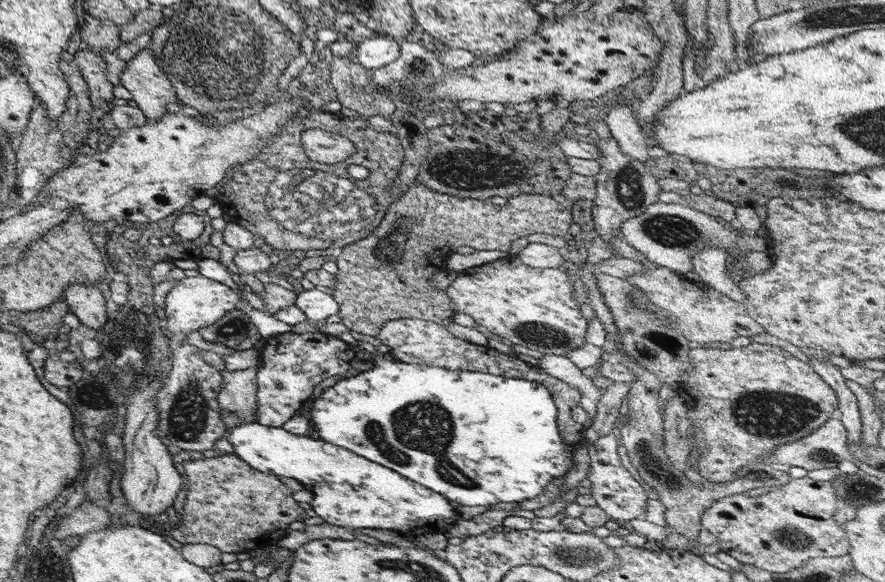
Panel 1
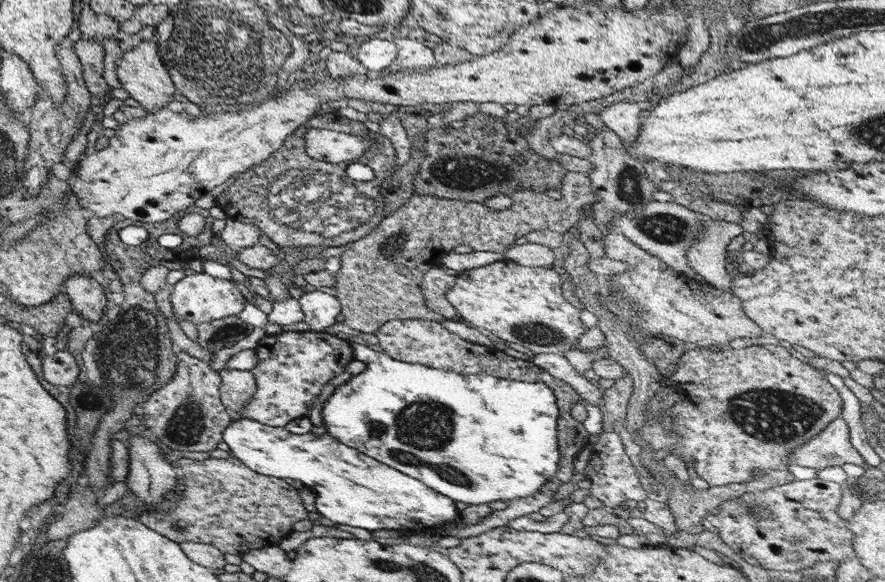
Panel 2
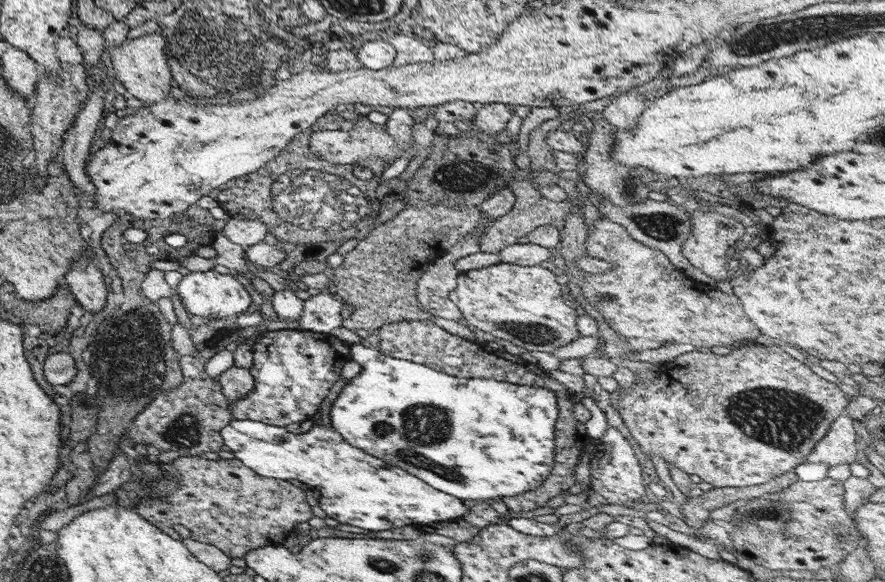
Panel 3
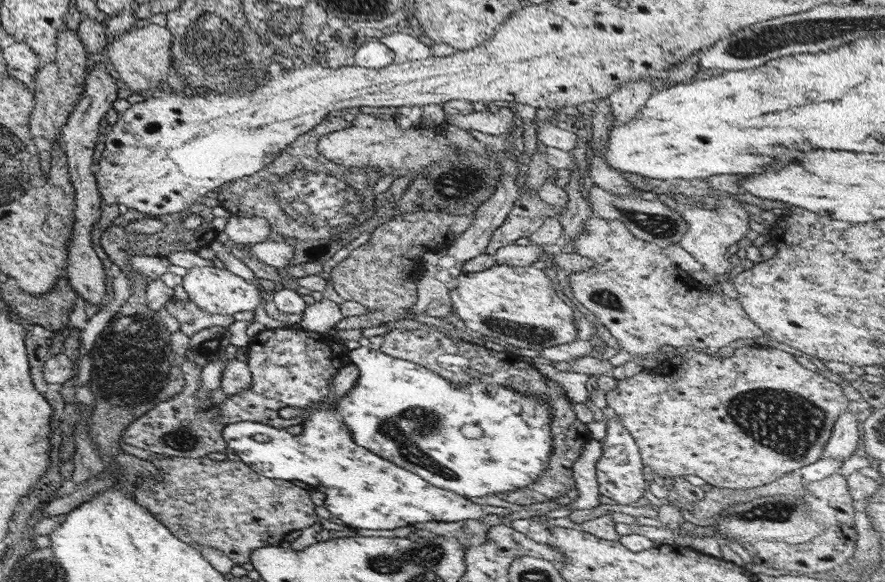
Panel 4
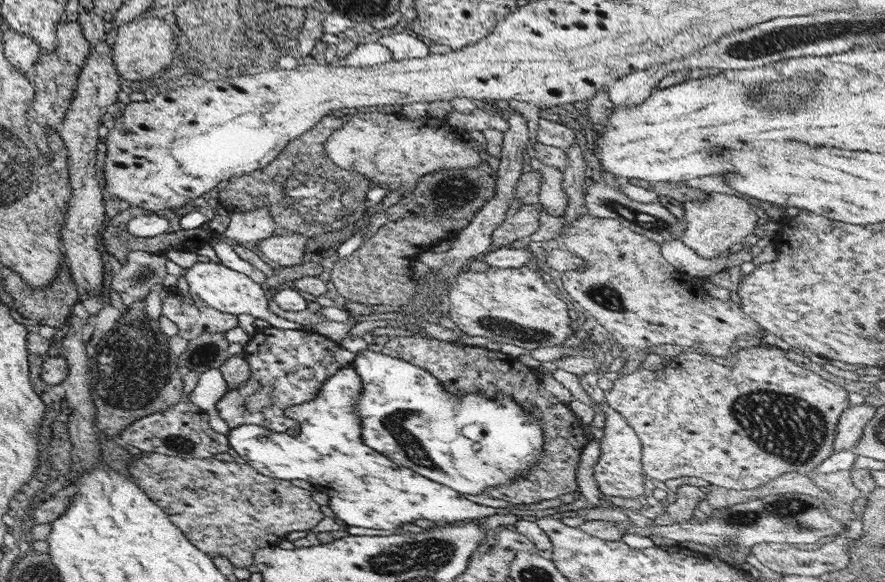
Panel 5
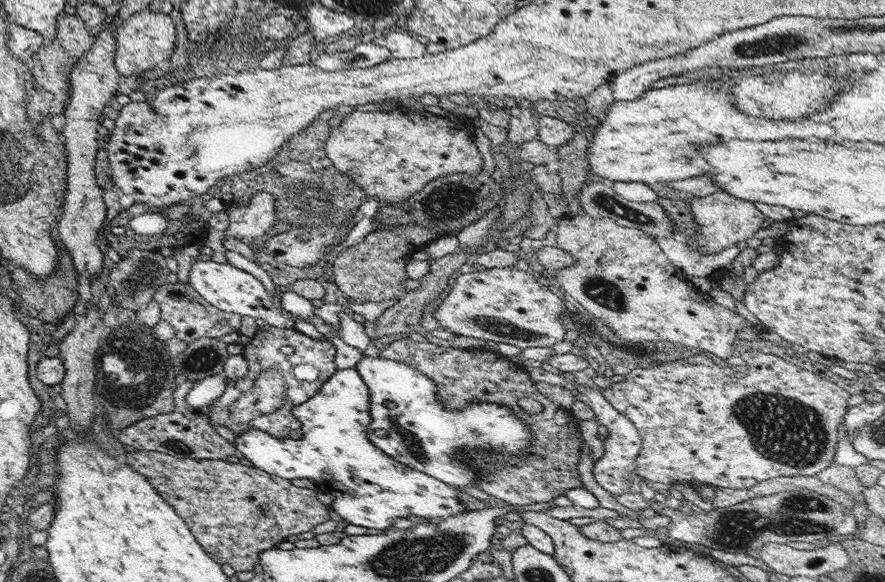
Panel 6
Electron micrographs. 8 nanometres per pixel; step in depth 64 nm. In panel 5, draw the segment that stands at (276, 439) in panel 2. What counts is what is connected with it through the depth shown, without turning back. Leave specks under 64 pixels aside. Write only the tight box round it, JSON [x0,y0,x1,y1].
[228,366,500,530]

